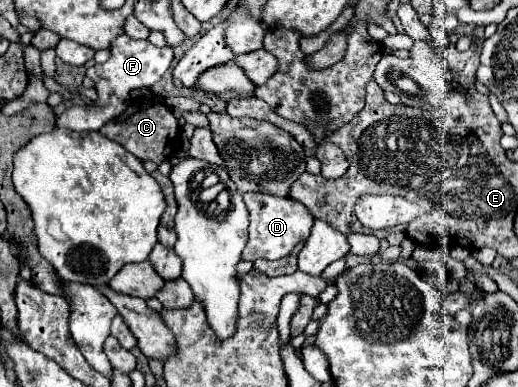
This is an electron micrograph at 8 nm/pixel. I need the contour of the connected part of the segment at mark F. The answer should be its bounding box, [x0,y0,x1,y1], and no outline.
[57,34,174,132]

